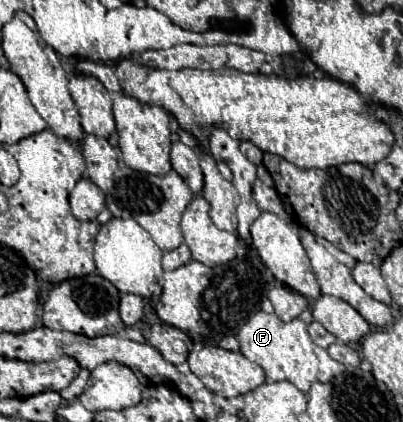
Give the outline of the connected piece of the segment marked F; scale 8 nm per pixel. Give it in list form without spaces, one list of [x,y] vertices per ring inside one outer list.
[[[259,310],[241,326],[237,340],[241,346],[241,354],[259,364],[267,380],[287,380],[301,392],[307,392],[313,382],[329,382],[343,372],[343,366],[335,362],[325,348],[319,348],[317,344],[313,344],[313,340],[309,340],[307,324],[301,318],[283,322],[275,314],[265,314],[263,310]]]

